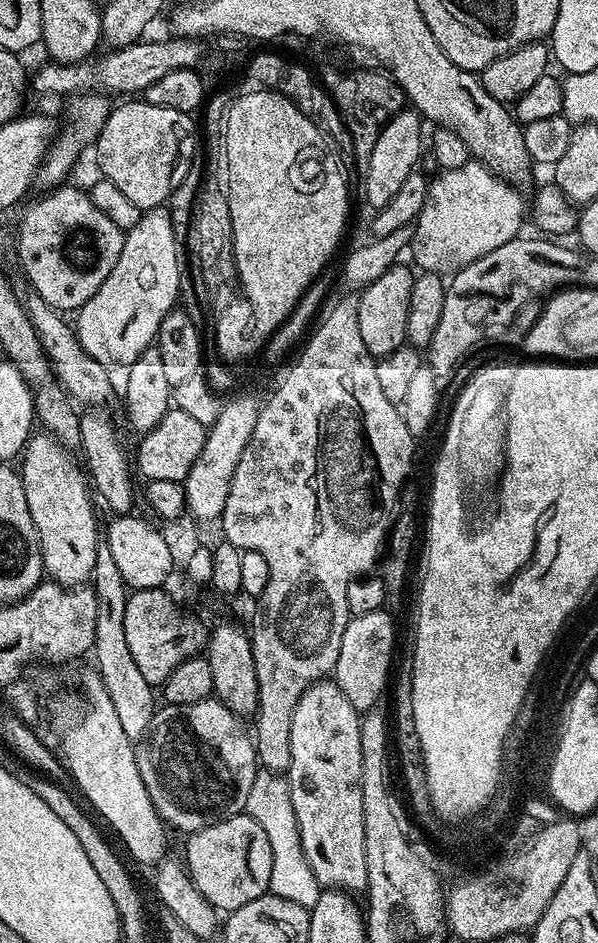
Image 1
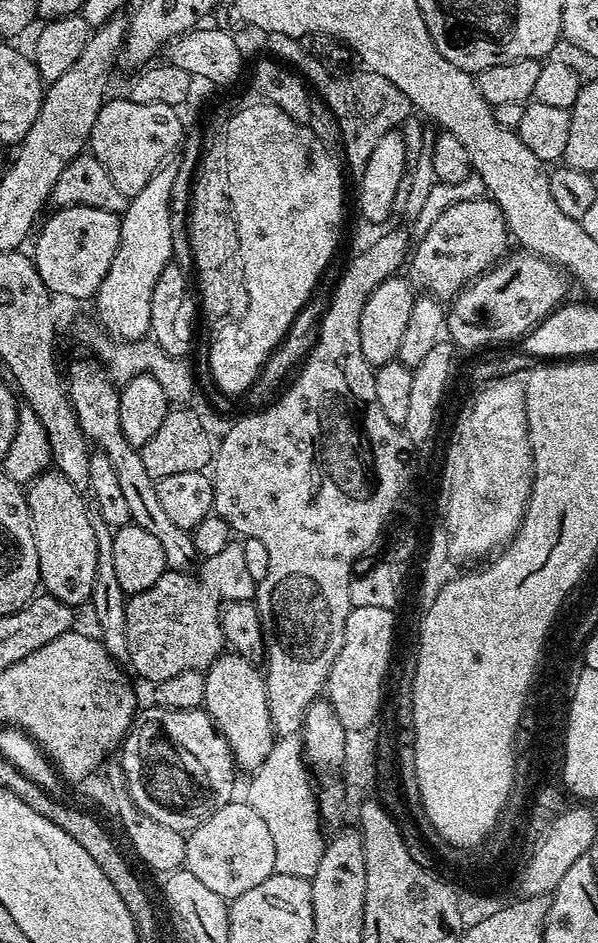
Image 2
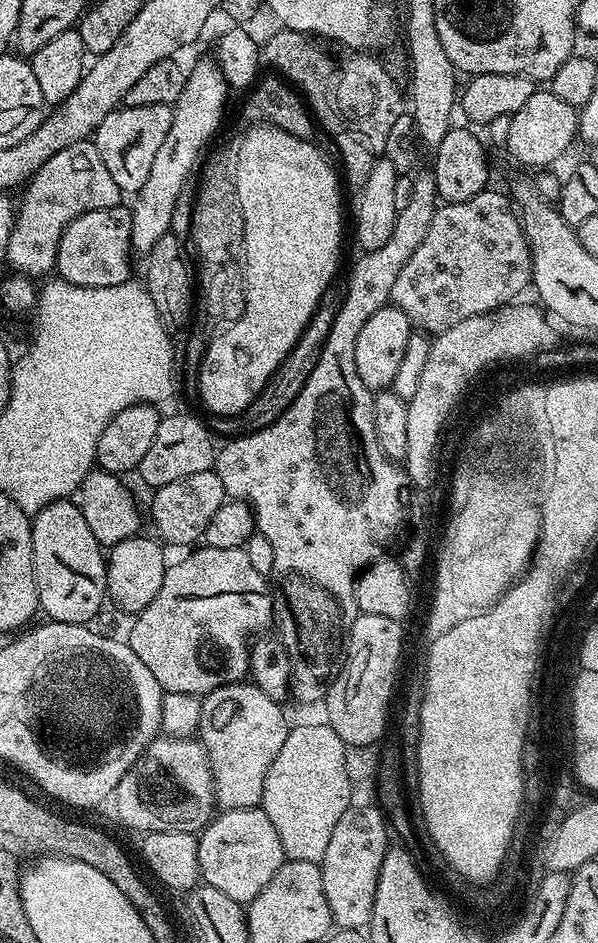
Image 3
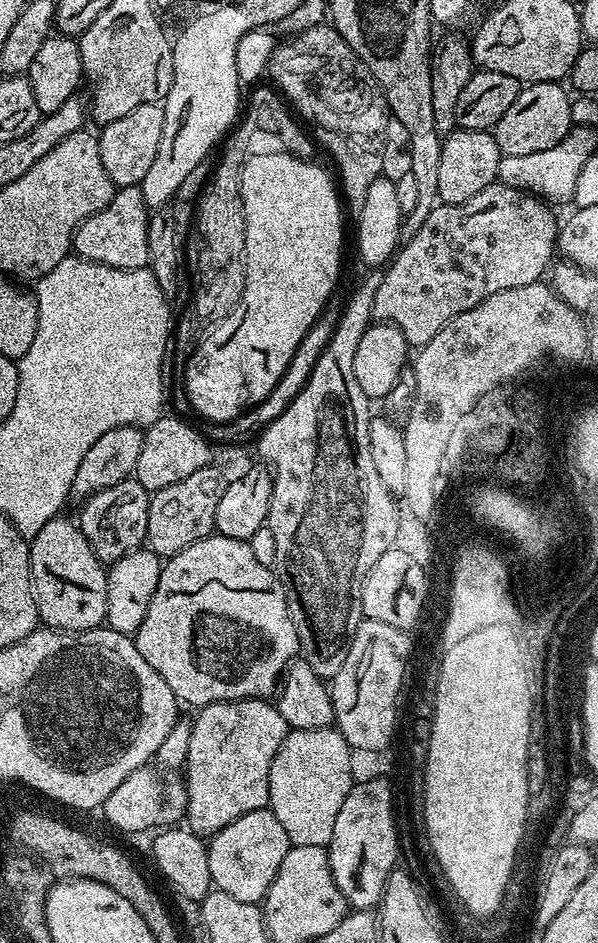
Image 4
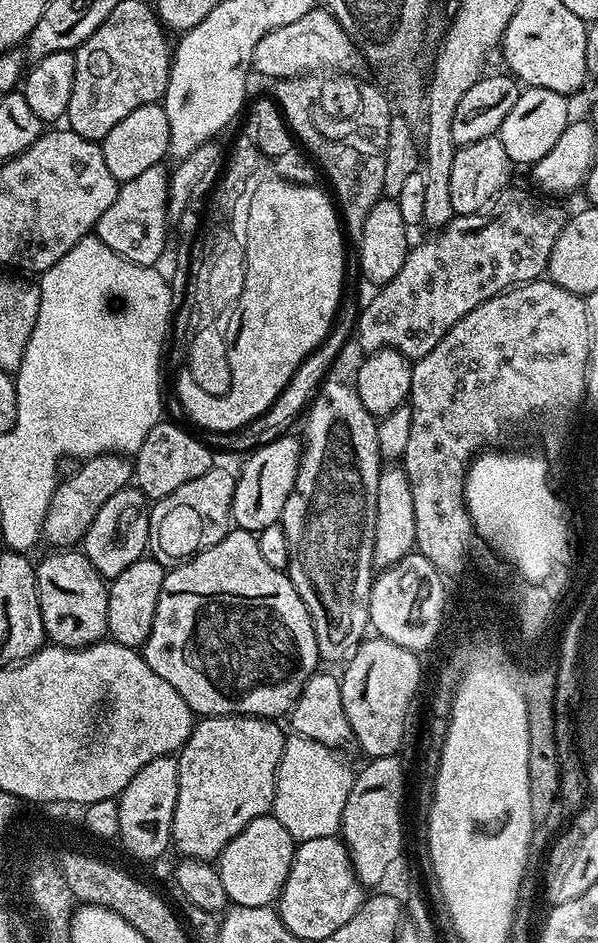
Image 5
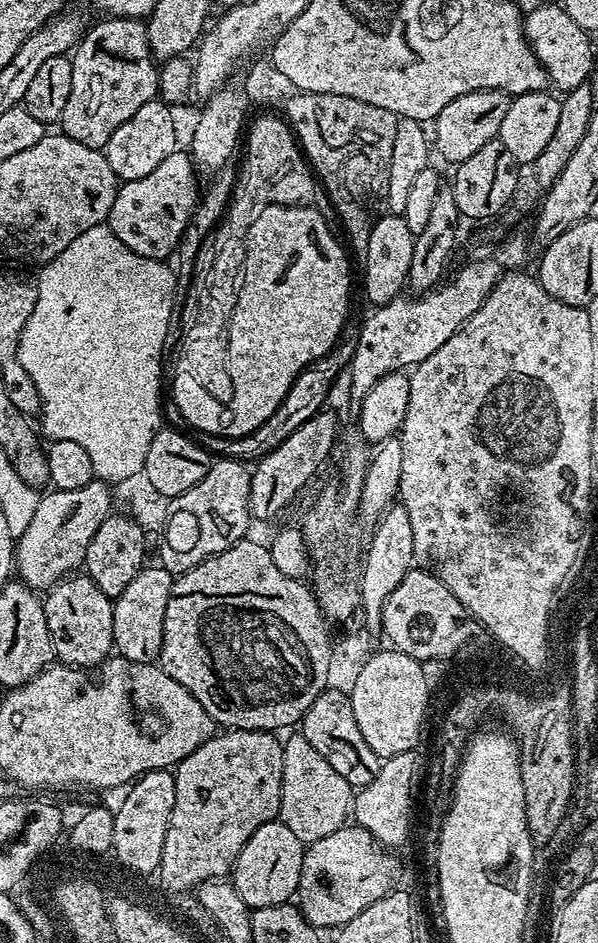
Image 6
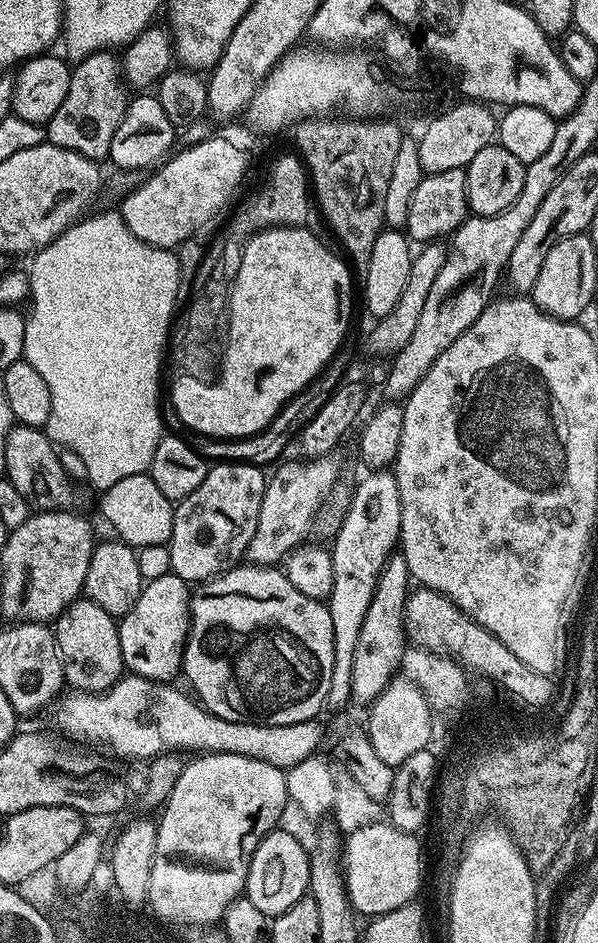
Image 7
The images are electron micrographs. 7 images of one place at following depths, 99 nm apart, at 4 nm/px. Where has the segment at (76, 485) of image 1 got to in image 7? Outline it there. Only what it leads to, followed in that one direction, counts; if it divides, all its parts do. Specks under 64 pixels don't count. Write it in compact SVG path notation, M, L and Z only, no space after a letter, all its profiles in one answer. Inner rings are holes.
M77 598L61 616L54 621L56 633L56 649L60 651L60 661L67 687L72 690L84 692L105 692L114 686L125 675L124 659L122 658L122 642L117 617L106 614L102 606L95 604L87 598Z

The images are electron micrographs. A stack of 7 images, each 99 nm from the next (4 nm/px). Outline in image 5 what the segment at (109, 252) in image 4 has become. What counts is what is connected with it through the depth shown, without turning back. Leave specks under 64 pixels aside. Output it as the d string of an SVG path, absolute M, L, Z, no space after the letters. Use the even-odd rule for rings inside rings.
M163 163L150 166L150 170L138 174L138 178L130 178L123 181L117 187L116 197L110 206L110 210L106 210L106 214L102 214L102 218L96 224L94 234L102 242L106 242L106 246L110 246L110 250L114 250L122 258L126 258L135 264L146 264L149 266L159 265L160 255L164 252L164 247L168 244L168 225L170 219L168 216L168 192L169 192L169 169L164 169Z

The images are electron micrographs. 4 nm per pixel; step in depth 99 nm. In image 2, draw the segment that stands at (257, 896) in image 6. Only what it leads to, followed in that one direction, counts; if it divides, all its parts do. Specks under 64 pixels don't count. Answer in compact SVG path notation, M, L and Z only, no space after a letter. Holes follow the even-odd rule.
M233 802L222 806L202 826L198 826L186 836L186 858L184 859L186 871L194 874L198 882L203 882L208 889L214 890L224 900L229 902L237 900L246 890L254 890L258 882L266 882L272 873L276 871L276 859L274 858L274 838L270 838L270 830L266 822L262 822L258 810L254 810L247 802Z

